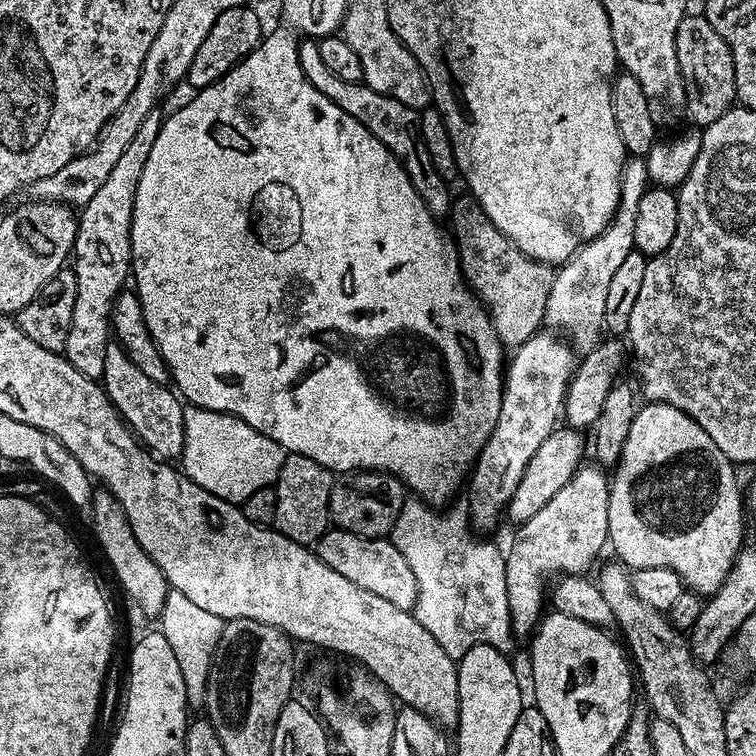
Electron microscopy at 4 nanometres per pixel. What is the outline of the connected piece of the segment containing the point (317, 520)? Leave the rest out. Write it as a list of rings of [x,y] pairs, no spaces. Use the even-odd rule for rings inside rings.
[[[297,452],[285,455],[282,470],[274,485],[276,489],[275,531],[281,532],[286,538],[299,544],[315,545],[316,541],[330,528],[328,503],[333,479],[332,471],[314,462],[314,458],[306,458]]]

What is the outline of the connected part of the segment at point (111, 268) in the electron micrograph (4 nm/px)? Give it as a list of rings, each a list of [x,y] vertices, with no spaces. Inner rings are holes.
[[[159,111],[146,114],[146,120],[130,138],[124,153],[118,157],[114,170],[110,170],[106,182],[102,182],[98,194],[90,198],[90,202],[84,205],[78,216],[76,226],[76,243],[74,245],[74,260],[76,256],[76,297],[74,298],[74,318],[70,322],[70,334],[66,334],[66,346],[63,356],[78,370],[78,374],[86,374],[86,378],[99,381],[102,377],[102,366],[106,362],[106,346],[110,343],[110,317],[114,307],[114,301],[125,287],[132,266],[132,251],[130,250],[130,226],[132,225],[132,211],[134,210],[134,194],[138,186],[138,178],[142,178],[142,170],[146,166],[146,158],[150,149],[154,147],[154,138],[158,138],[158,130],[162,123]]]

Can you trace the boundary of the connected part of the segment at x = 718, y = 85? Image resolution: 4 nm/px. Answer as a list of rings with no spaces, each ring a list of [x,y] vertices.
[[[703,14],[692,15],[685,15],[678,26],[678,66],[686,86],[687,119],[693,125],[707,126],[722,118],[722,114],[726,114],[736,100],[734,62],[728,43],[720,37],[718,30],[714,30],[714,26],[710,26],[708,17]]]

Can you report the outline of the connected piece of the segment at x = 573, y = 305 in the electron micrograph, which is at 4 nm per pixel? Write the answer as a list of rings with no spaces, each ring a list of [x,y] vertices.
[[[640,158],[625,159],[620,179],[620,201],[611,222],[606,230],[602,230],[602,234],[586,242],[569,260],[559,265],[550,286],[550,298],[546,300],[544,324],[566,338],[577,353],[591,352],[602,339],[606,294],[614,273],[620,268],[626,254],[635,249],[634,221],[638,218],[638,202],[642,202],[642,194],[649,187],[647,163]]]

